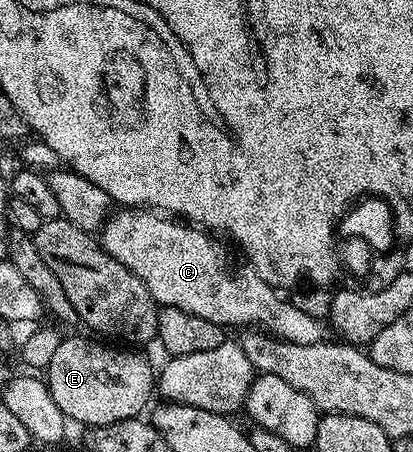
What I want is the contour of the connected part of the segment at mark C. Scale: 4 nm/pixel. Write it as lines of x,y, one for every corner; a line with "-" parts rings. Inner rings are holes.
124,206
119,210
113,211
108,217
107,224
100,229
98,239
100,245
106,250
106,254
110,254
110,258
114,258
118,262
122,262
122,266
126,266
126,270
130,270
130,274
138,274
138,278
142,278
142,282
146,286
146,290
150,290
150,294
156,299
157,305
166,308
177,308
178,310
186,310
186,314
198,314
198,318
206,318
206,322
214,322
215,324
223,326
225,329
231,330
248,330
255,326
257,329
263,330
271,335
279,338
279,340
289,340
290,342
298,342
298,346
310,346
311,344
325,343
326,336
324,336
324,328
326,332
326,324
324,320
312,318
305,311
298,310
291,302
291,299
283,298
281,293
272,285
257,274
255,270
248,270
245,276
235,276
234,273
228,269
228,260
224,257
224,252
220,248
215,248
212,245
213,237
207,231
201,230
199,227
193,226
188,222
181,222
176,218
169,218
164,214
157,214
152,210
133,210
131,207

